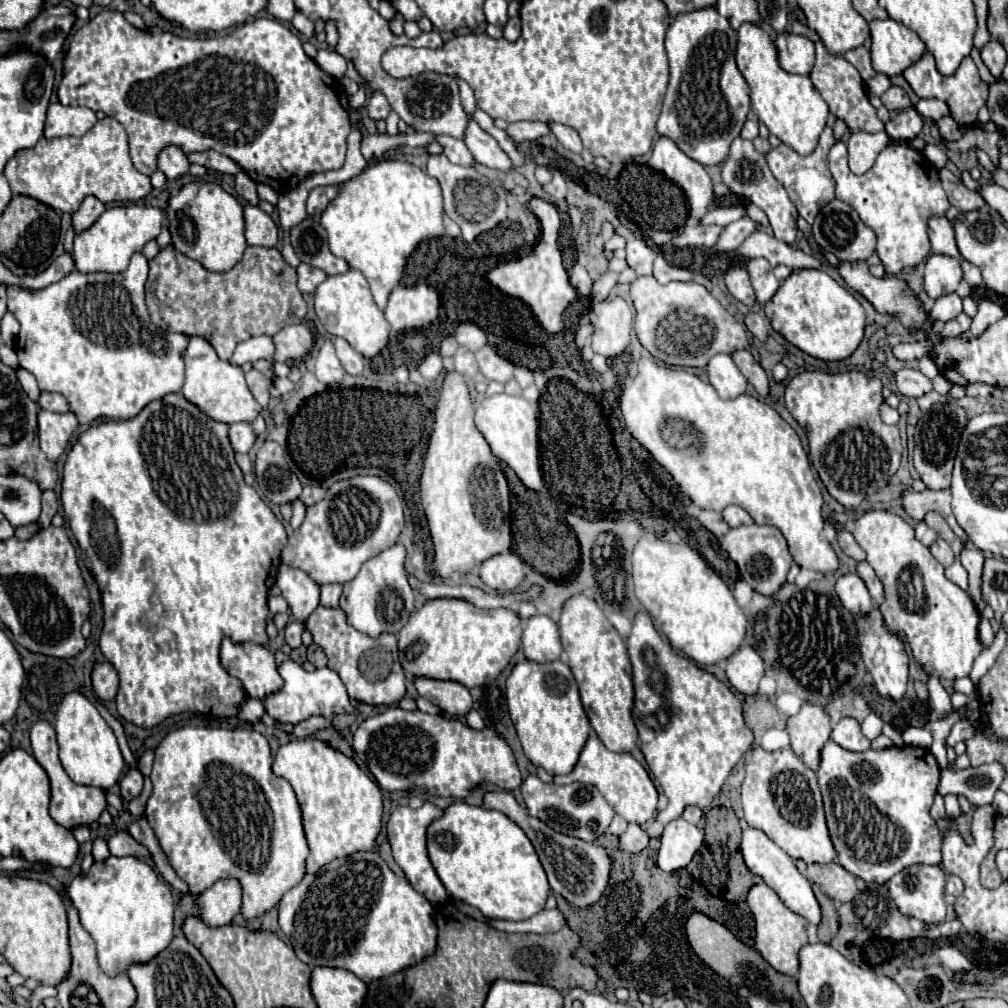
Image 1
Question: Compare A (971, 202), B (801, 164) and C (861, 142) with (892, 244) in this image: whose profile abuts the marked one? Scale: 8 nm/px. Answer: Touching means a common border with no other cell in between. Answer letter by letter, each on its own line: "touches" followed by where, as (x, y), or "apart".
A: touches (944, 188)
B: touches (830, 169)
C: touches (870, 167)

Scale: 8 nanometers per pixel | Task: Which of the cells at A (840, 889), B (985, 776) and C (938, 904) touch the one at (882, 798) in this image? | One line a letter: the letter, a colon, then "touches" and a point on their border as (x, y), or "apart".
A: touches (846, 869)
B: touches (939, 782)
C: touches (911, 865)

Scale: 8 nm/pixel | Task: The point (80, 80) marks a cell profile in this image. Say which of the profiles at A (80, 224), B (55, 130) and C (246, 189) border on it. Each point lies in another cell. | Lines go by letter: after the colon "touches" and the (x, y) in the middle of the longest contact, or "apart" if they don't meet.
A: apart
B: touches (75, 106)
C: touches (249, 176)

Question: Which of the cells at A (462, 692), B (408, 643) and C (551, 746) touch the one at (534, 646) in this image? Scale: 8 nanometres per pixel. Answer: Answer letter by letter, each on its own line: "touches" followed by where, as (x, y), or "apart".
A: apart
B: touches (521, 635)
C: touches (542, 662)

